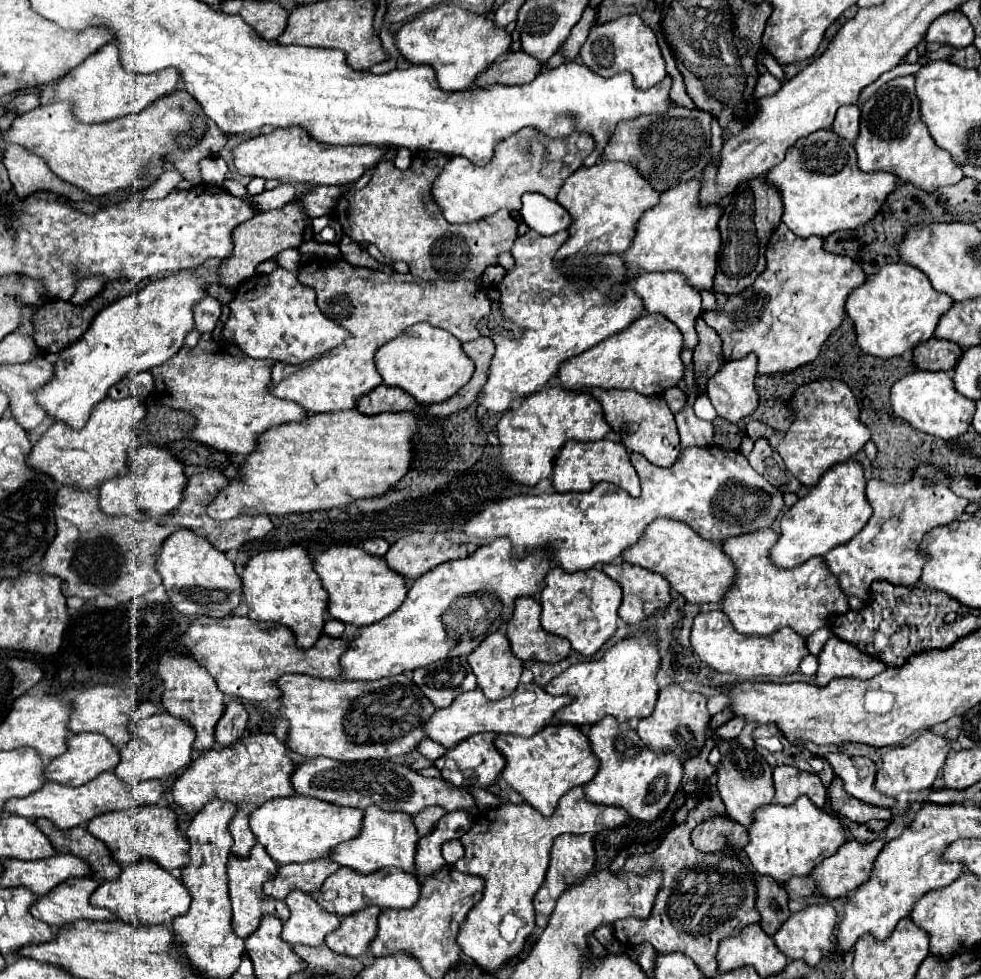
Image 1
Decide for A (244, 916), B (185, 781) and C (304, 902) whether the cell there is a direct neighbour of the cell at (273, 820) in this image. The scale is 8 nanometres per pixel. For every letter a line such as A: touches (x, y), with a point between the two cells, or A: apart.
A: touches (268, 853)
B: touches (258, 807)
C: apart

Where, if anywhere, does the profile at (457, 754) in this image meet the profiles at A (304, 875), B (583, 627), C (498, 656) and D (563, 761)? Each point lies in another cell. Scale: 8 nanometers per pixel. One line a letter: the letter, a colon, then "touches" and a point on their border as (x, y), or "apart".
A: apart
B: apart
C: apart
D: touches (502, 756)

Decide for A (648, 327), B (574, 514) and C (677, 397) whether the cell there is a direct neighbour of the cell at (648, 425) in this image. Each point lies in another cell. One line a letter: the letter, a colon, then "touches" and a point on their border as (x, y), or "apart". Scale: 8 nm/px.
A: touches (625, 389)
B: touches (653, 462)
C: touches (667, 405)

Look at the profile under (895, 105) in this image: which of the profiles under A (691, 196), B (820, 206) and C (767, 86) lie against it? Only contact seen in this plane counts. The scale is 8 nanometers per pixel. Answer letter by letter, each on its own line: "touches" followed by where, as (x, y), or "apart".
A: apart
B: touches (875, 170)
C: apart

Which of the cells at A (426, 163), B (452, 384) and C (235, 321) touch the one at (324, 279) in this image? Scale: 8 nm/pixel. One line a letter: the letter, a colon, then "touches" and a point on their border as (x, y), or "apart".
A: touches (442, 278)
B: touches (402, 333)
C: touches (323, 314)

